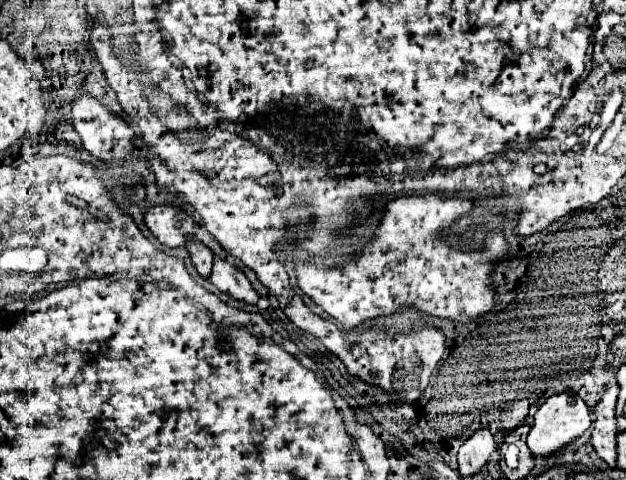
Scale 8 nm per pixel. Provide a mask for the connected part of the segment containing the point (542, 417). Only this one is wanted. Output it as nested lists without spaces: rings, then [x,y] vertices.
[[[570,391],[554,393],[538,407],[538,411],[534,415],[534,423],[528,433],[528,447],[530,447],[532,455],[546,457],[546,455],[558,451],[560,447],[564,447],[566,443],[574,441],[576,437],[580,437],[590,427],[590,423],[592,423],[590,409],[582,399],[574,399],[574,393],[570,393]]]

